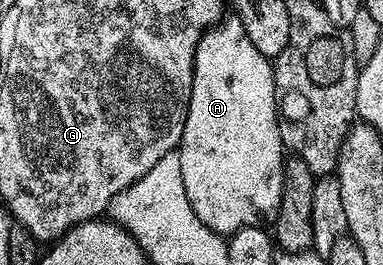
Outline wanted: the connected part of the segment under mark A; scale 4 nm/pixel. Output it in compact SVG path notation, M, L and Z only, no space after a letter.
M236 17L222 18L217 26L208 28L195 49L191 101L187 109L187 117L183 125L183 137L177 156L179 157L179 169L183 173L183 189L187 193L187 201L191 205L191 209L195 209L195 217L199 217L199 221L203 221L203 225L207 225L216 235L228 237L234 231L244 227L265 225L276 218L277 210L280 208L280 189L283 185L284 163L287 155L281 145L281 134L277 124L277 98L275 97L275 81L273 80L273 63L265 59L263 53L259 53L259 49L255 49L255 45L251 45L251 37L247 37L240 19Z

